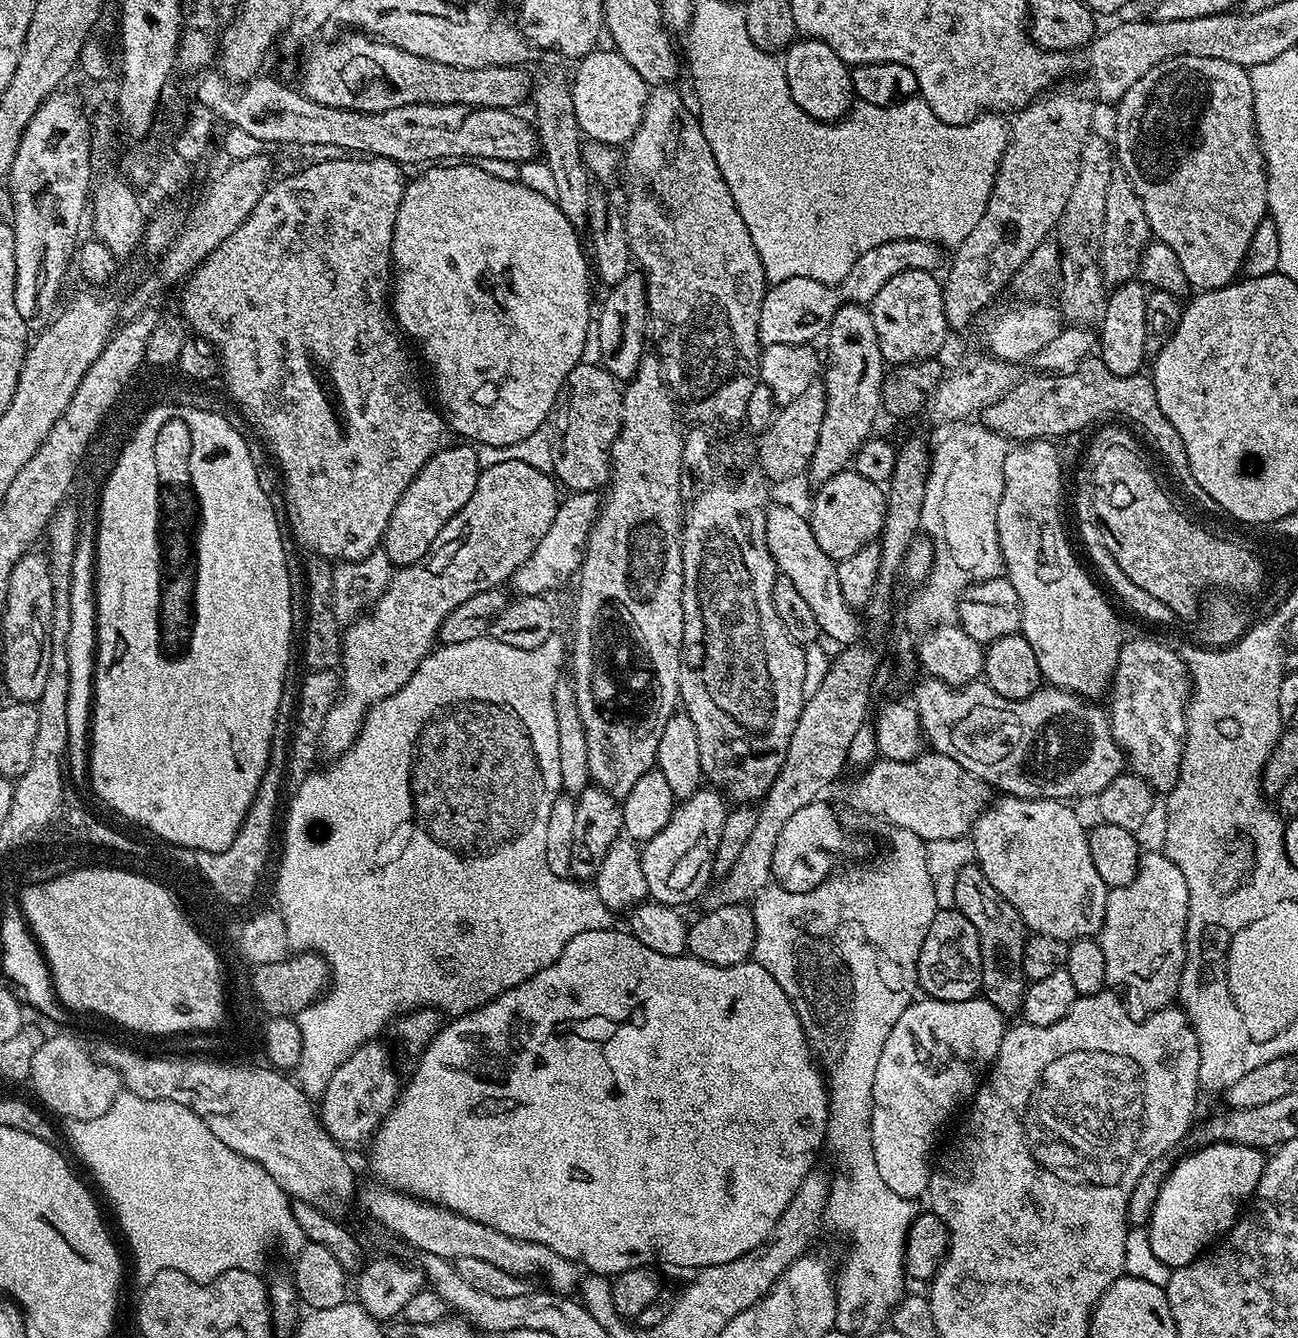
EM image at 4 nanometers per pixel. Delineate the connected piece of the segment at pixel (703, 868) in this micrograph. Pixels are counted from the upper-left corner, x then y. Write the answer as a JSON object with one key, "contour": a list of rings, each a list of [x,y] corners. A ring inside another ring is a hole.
{"contour":[[[701,787],[693,796],[679,801],[666,827],[640,848],[642,874],[646,877],[648,895],[655,903],[685,906],[703,897],[714,876],[714,854],[718,850],[718,838],[722,838],[722,822],[726,822],[729,811],[719,791]]]}

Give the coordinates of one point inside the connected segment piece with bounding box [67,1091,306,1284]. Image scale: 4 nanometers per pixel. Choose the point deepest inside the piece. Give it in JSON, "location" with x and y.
{"location":[185,1201]}

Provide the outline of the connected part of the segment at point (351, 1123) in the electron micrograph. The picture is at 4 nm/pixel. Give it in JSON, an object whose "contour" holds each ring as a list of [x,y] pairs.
{"contour":[[[380,1042],[366,1043],[354,1050],[354,1054],[338,1066],[338,1070],[334,1070],[323,1096],[318,1100],[320,1122],[329,1136],[345,1150],[356,1148],[359,1144],[367,1145],[376,1125],[396,1104],[401,1091],[402,1076],[400,1080],[392,1065],[391,1054]]]}

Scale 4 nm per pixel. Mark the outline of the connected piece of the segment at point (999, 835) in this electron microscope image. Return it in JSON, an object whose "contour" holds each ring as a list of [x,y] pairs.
{"contour":[[[1005,795],[984,809],[972,826],[970,839],[976,851],[975,863],[986,879],[1022,918],[1025,929],[1037,936],[1049,936],[1065,942],[1095,937],[1106,918],[1109,889],[1094,870],[1090,858],[1088,828],[1076,817],[1071,803],[1063,800],[1023,800]]]}

